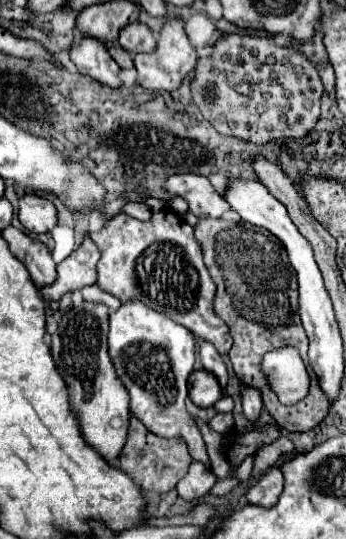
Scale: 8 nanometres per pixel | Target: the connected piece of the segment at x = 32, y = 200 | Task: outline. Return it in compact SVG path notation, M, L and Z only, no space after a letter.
M25 194L19 198L19 220L27 230L43 234L53 230L53 226L57 224L57 208L47 198Z

